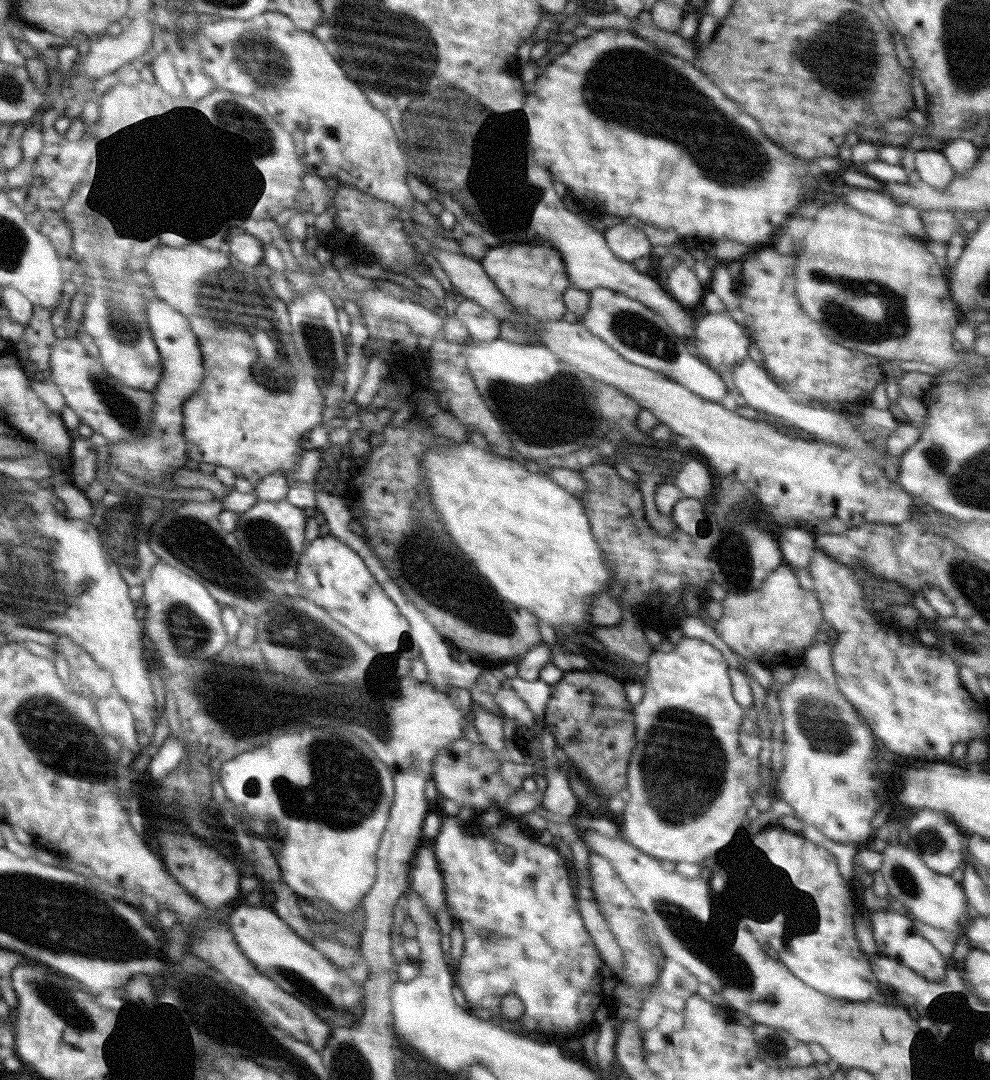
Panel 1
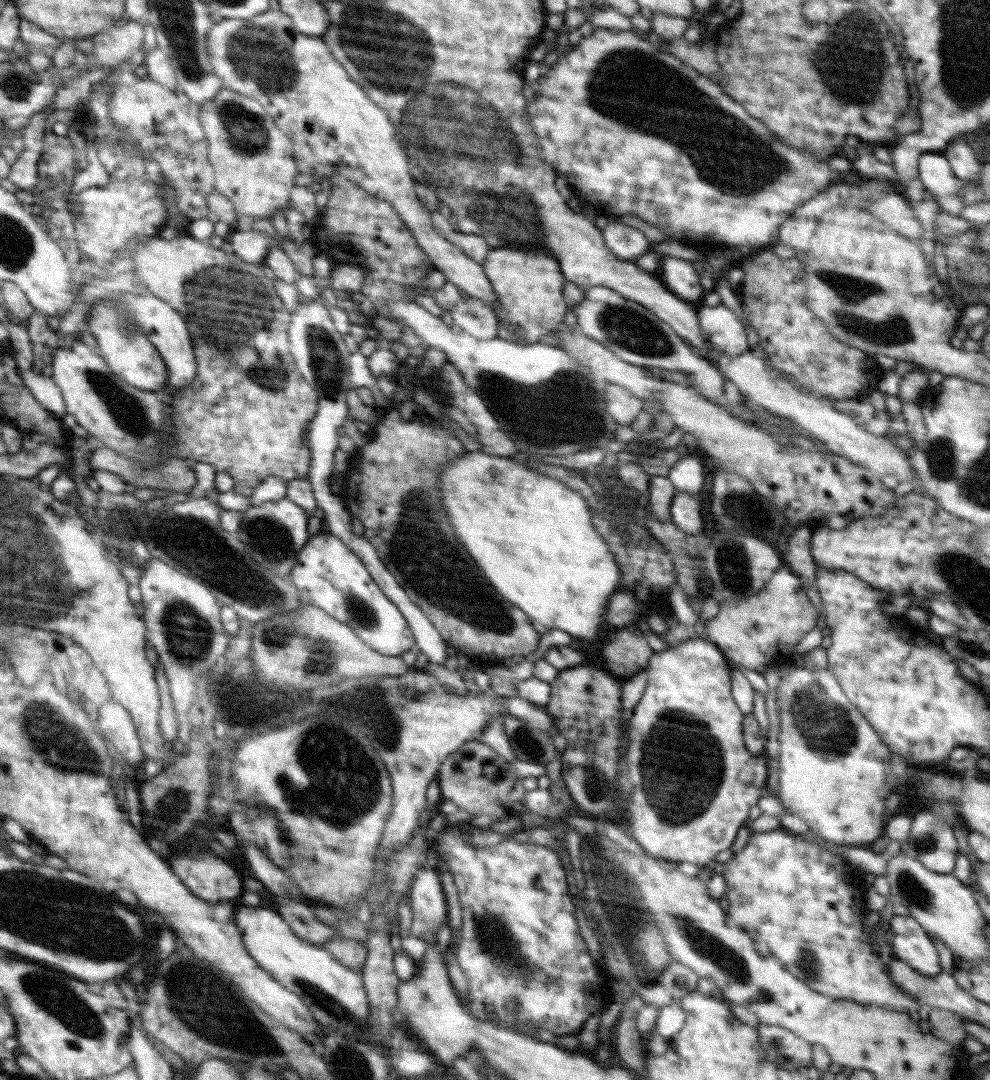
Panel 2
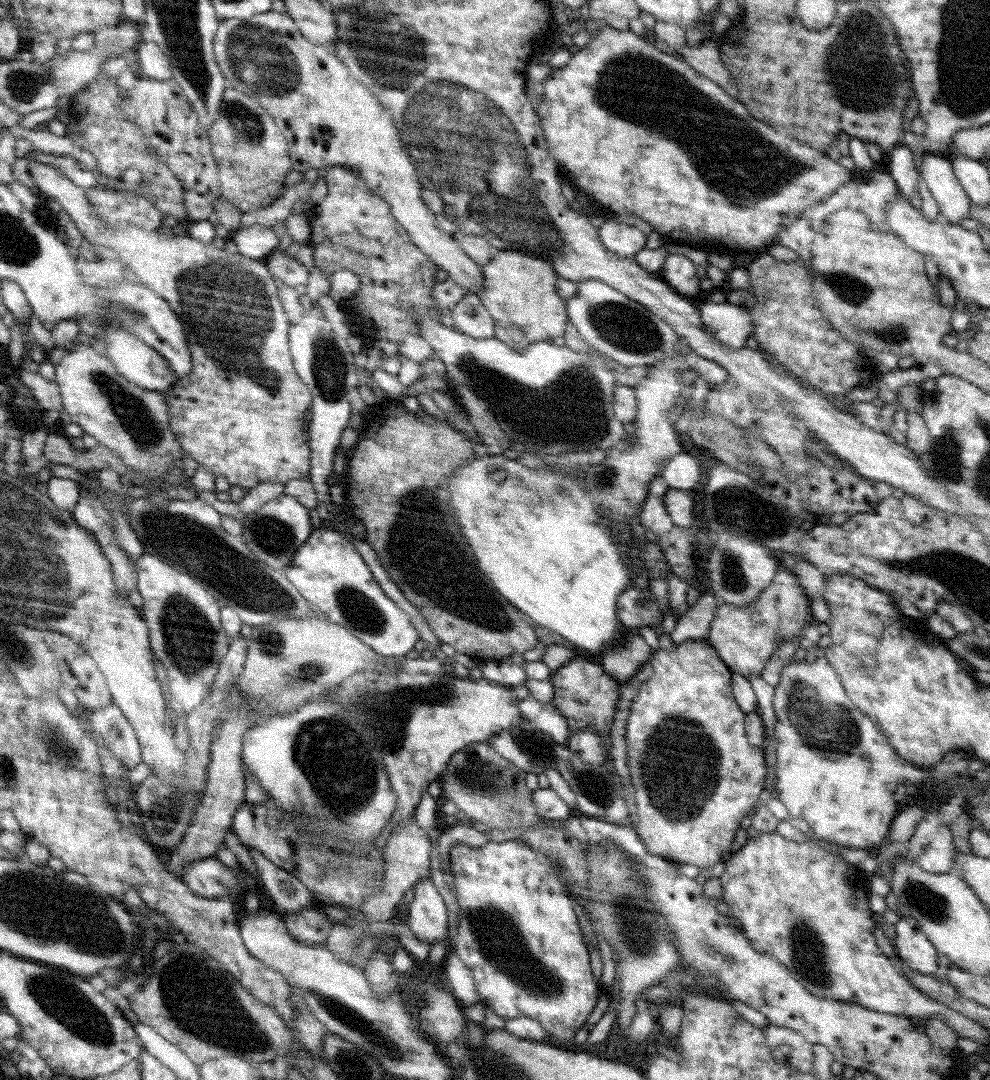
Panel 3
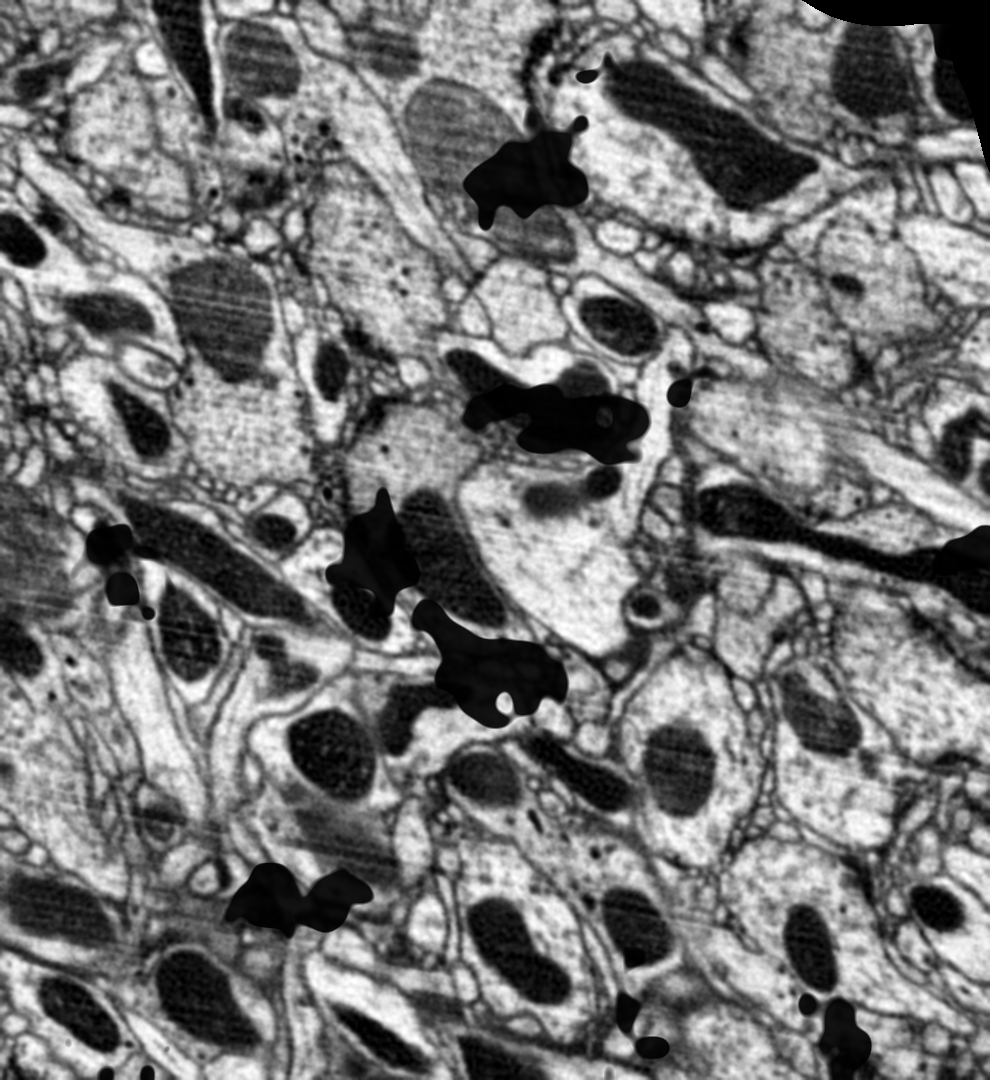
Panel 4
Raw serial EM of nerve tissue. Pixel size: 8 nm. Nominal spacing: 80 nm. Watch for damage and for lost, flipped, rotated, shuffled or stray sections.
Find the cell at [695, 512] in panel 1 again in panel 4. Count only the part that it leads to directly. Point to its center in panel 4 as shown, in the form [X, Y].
[670, 500]

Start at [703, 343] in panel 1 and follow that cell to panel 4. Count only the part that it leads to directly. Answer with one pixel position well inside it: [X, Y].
[735, 323]

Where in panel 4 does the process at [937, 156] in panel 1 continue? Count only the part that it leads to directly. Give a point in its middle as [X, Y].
[953, 205]

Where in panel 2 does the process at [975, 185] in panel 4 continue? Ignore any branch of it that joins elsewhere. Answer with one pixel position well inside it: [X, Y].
[963, 161]

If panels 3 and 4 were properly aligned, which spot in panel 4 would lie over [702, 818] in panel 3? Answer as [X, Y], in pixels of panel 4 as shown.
[702, 818]

